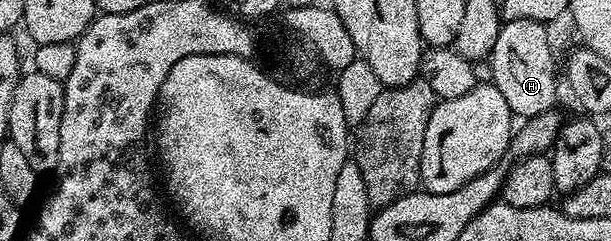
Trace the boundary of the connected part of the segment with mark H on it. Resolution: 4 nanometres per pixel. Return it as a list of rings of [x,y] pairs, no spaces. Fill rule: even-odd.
[[[511,20],[501,27],[495,48],[487,59],[493,69],[492,85],[503,92],[503,100],[518,119],[528,120],[554,109],[557,102],[557,62],[549,43],[546,23],[535,20]]]

